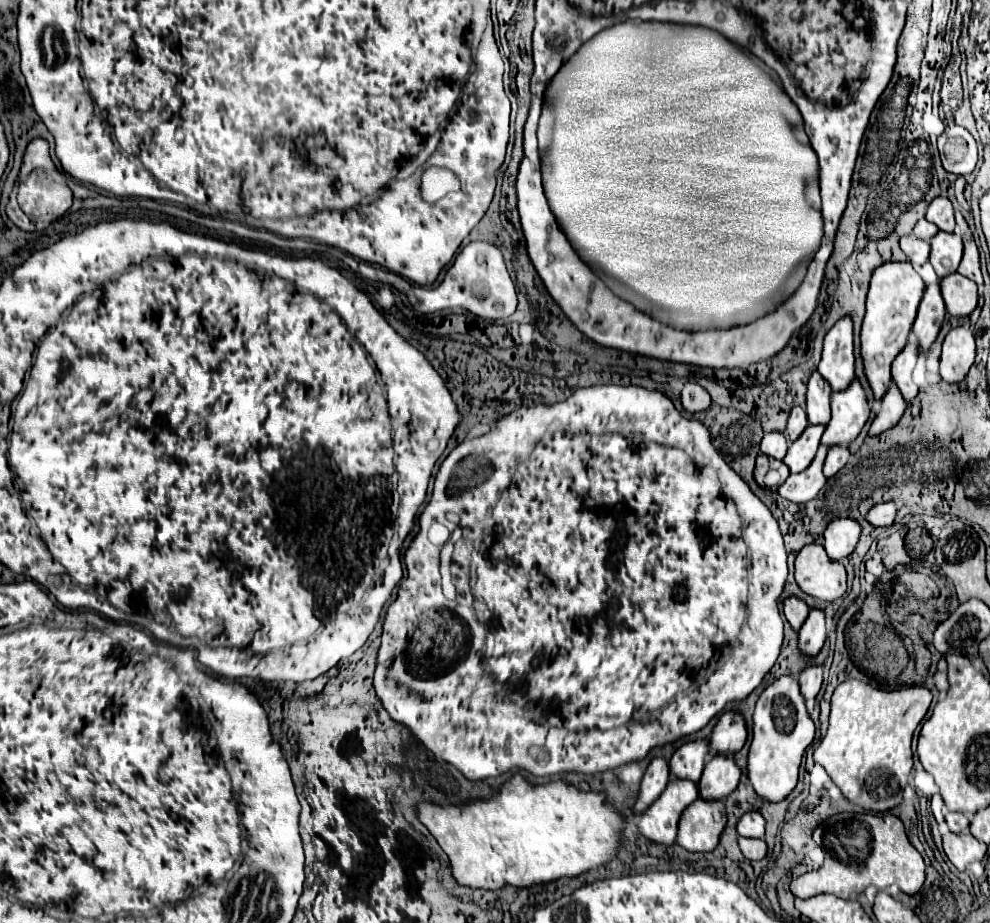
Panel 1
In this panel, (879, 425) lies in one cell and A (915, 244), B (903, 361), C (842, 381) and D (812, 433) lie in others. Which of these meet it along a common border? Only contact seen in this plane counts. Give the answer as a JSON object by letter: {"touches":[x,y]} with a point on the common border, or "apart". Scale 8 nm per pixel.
{"A":"apart","B":{"touches":[900,391]},"C":"apart","D":"apart"}

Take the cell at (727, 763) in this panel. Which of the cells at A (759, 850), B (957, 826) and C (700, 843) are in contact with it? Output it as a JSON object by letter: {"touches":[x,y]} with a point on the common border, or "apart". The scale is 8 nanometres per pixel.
{"A":"apart","B":"apart","C":{"touches":[710,799]}}

